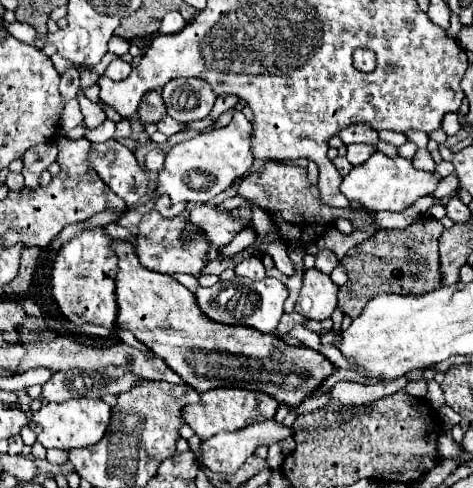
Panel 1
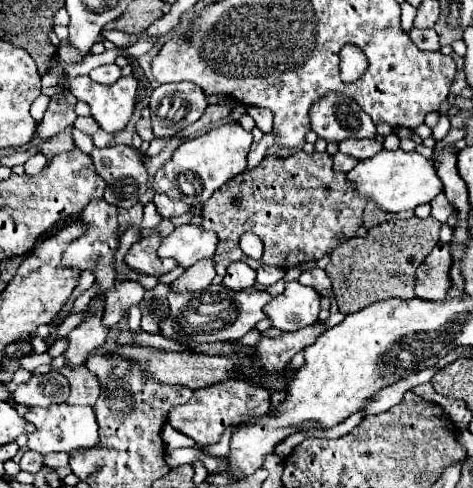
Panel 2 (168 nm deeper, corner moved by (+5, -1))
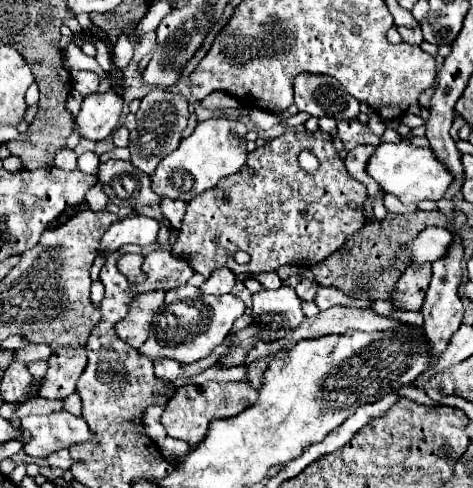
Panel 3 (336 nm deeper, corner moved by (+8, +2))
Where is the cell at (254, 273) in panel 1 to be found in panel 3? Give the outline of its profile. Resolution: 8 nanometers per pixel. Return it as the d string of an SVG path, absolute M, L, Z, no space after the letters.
M216 269L212 277L200 287L204 295L224 295L230 293L236 285L236 275L230 269Z

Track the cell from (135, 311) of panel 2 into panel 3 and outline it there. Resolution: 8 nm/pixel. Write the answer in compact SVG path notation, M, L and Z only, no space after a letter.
M156 247L144 257L144 273L148 279L142 285L132 285L128 291L134 295L152 289L176 289L196 273L184 257L176 257L170 247Z

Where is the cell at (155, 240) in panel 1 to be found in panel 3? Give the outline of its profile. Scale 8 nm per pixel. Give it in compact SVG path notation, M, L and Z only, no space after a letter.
M122 255L118 261L118 271L130 281L130 283L140 283L144 281L144 271L142 271L142 259L144 255Z

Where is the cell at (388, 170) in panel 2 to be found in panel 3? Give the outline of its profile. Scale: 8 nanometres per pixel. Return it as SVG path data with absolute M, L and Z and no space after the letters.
M380 143L374 155L368 159L366 173L374 177L380 187L398 197L402 203L420 203L426 199L442 199L448 185L452 183L452 175L442 167L442 163L432 155L430 147L414 147L412 143Z

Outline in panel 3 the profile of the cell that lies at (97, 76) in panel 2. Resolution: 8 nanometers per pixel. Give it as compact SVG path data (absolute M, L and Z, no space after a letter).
M76 71L72 73L72 87L82 93L82 95L88 95L88 93L94 93L100 85L100 77L92 71Z

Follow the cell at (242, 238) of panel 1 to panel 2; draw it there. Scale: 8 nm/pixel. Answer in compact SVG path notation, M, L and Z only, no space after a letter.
M207 258L207 260L201 260L199 264L191 266L189 270L185 270L183 276L179 276L175 282L171 282L171 290L177 294L205 290L213 278L215 278L215 268L211 264L211 258Z

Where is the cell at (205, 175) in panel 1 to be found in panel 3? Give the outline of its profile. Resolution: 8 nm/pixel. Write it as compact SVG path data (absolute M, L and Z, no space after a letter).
M212 117L204 123L198 123L194 133L180 141L178 149L164 157L154 175L152 175L152 189L160 197L182 199L190 201L198 193L212 189L222 177L238 173L246 163L246 125L242 121L232 121L224 117Z

